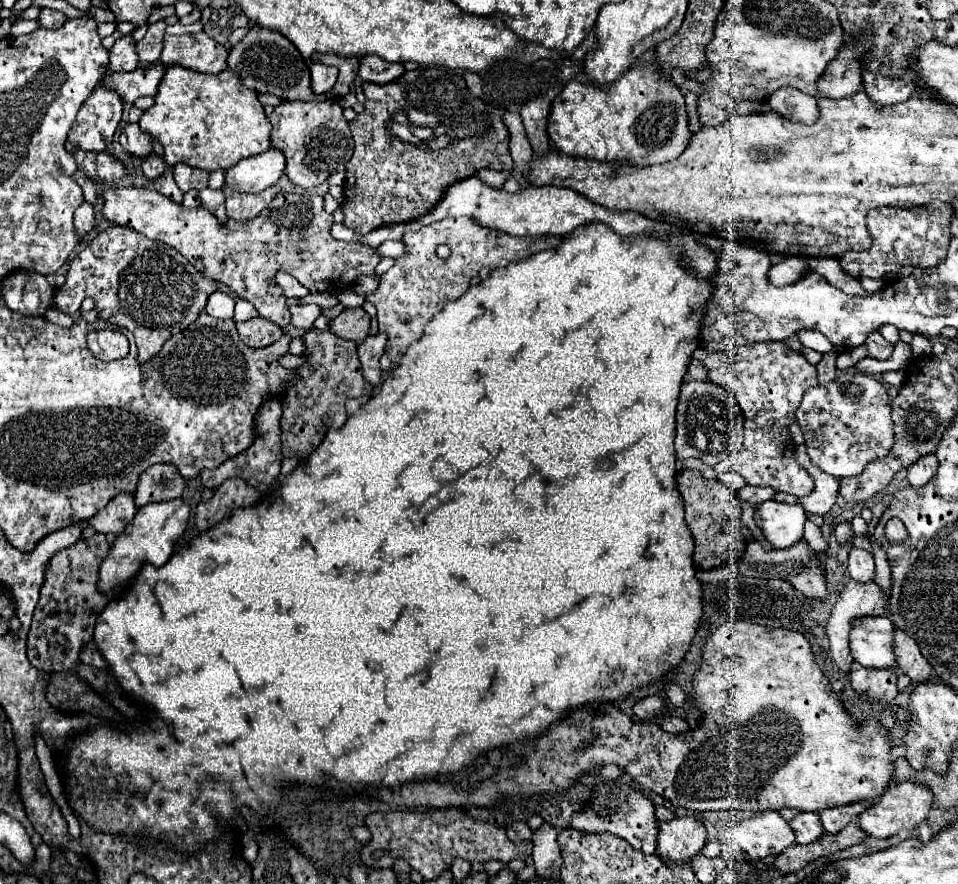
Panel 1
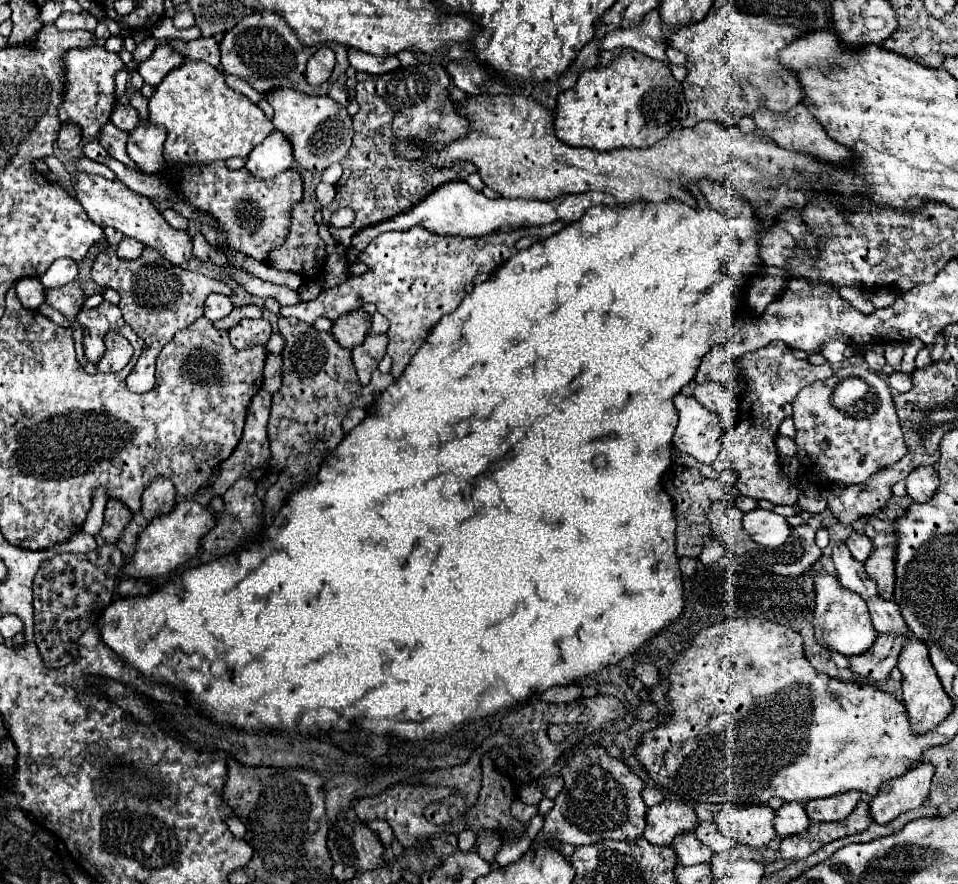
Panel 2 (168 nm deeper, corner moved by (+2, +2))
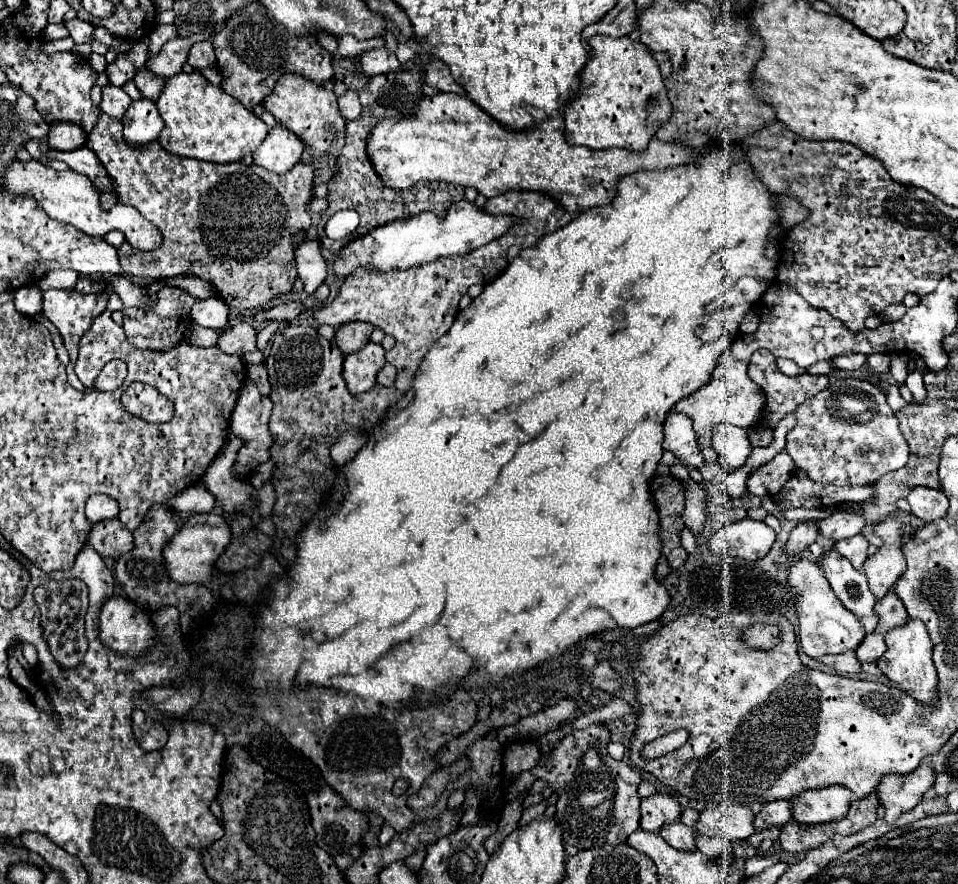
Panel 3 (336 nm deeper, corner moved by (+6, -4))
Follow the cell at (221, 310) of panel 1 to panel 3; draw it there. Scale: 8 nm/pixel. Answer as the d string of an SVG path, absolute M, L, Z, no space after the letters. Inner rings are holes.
M207 298L203 302L197 302L191 310L191 318L205 328L225 328L229 316L229 306L225 306L223 300Z

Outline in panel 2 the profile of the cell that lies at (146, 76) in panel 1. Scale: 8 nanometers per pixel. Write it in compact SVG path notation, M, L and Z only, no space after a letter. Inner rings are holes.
M159 44L153 52L153 56L145 62L139 64L139 74L141 78L151 84L151 86L157 86L171 70L179 68L183 64L183 56L171 48L169 44Z

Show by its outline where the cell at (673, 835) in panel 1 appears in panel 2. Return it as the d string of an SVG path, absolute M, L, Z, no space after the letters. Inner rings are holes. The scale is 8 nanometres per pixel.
M665 800L649 808L645 820L647 820L645 838L651 844L659 844L659 846L671 846L677 834L691 832L699 824L695 810L689 804L675 800Z

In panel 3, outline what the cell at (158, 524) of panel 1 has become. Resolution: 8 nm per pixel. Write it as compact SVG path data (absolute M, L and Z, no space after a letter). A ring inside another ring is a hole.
M213 512L191 514L189 520L183 524L183 528L177 530L175 536L163 548L163 564L165 564L167 576L181 584L207 580L211 576L213 562L225 550L225 546L229 544L229 538L231 538L231 532L229 532L227 520L221 514L219 516Z

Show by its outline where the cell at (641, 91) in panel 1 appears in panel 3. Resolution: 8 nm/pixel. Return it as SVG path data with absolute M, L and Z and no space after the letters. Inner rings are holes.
M593 36L591 48L593 56L579 74L579 88L573 102L569 100L563 106L567 144L593 150L645 150L655 136L657 126L665 124L671 116L671 100L659 64L641 42L635 42L629 36L617 40L609 36Z

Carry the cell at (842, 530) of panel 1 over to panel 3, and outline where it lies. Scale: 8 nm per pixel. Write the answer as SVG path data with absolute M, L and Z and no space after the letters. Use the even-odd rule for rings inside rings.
M829 550L823 554L821 570L825 572L825 578L829 580L833 592L843 602L843 606L857 614L867 632L873 632L877 626L877 600L869 590L867 576L855 570L837 550Z

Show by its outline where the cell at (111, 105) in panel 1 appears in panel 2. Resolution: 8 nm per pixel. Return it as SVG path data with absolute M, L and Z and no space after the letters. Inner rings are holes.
M103 46L91 48L71 48L65 54L65 98L57 116L61 122L73 122L81 128L83 138L95 138L103 124L109 122L111 110L115 106L115 74L123 70L123 62L117 54L107 52Z

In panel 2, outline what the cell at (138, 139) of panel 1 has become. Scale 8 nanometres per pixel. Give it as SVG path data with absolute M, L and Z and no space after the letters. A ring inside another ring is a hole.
M117 102L113 106L113 112L111 112L111 122L121 130L131 132L139 124L139 116L137 116L137 110L131 104L119 104Z

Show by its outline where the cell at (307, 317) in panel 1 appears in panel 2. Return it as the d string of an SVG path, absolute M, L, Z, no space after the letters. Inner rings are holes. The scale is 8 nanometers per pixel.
M417 226L407 232L385 232L359 254L359 262L367 264L367 272L363 276L349 278L331 290L321 292L311 302L285 306L279 310L279 314L313 324L321 316L337 320L347 312L359 310L367 302L375 304L377 310L389 320L386 353L393 358L391 374L401 378L413 354L425 344L429 330L441 320L441 316L451 314L461 304L465 296L465 284L469 284L481 270L493 272L497 266L507 262L517 252L515 242L521 236L521 230L513 230L507 234L497 232L467 240L457 236L441 238Z

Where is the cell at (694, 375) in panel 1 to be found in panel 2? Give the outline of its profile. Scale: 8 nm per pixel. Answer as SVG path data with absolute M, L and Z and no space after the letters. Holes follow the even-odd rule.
M691 382L695 388L695 398L709 408L709 412L719 416L719 424L723 430L731 430L737 422L739 416L739 402L717 382L707 382L707 384L695 384Z

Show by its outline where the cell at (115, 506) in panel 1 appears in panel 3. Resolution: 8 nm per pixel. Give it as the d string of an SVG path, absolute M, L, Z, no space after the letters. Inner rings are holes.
M117 518L101 520L93 524L89 538L89 546L93 546L105 558L119 558L133 548L133 534L121 526Z

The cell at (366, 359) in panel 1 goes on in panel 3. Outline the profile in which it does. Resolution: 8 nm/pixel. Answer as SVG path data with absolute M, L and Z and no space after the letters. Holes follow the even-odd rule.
M369 342L363 350L345 356L343 378L351 394L367 392L375 386L375 376L385 364L385 350L381 344Z

